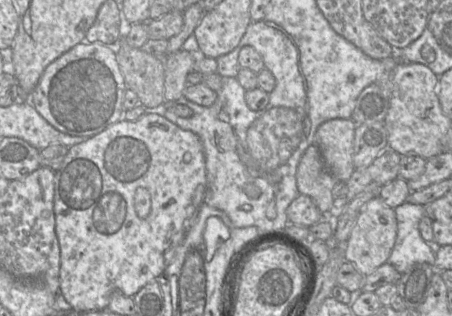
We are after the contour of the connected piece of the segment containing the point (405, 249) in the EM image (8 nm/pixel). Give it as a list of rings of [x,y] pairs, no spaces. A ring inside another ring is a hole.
[[[404,202],[394,209],[397,220],[397,236],[388,263],[400,274],[413,265],[427,263],[435,265],[436,254],[421,237],[419,222],[426,216],[425,206]]]

